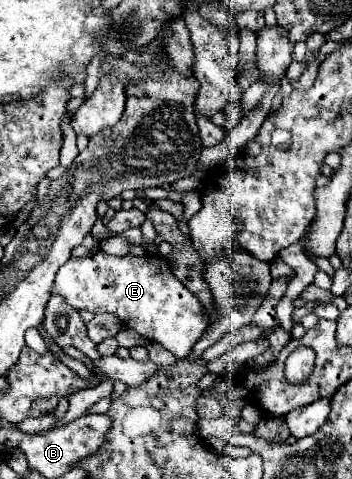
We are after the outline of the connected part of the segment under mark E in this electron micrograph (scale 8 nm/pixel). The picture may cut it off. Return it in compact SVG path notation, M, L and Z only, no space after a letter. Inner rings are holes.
M96 251L88 257L70 257L54 279L52 293L66 297L74 309L86 309L92 313L114 313L120 321L144 335L146 339L160 343L178 359L190 355L194 343L208 327L206 311L202 303L192 295L170 271L164 257L114 257L106 251Z

